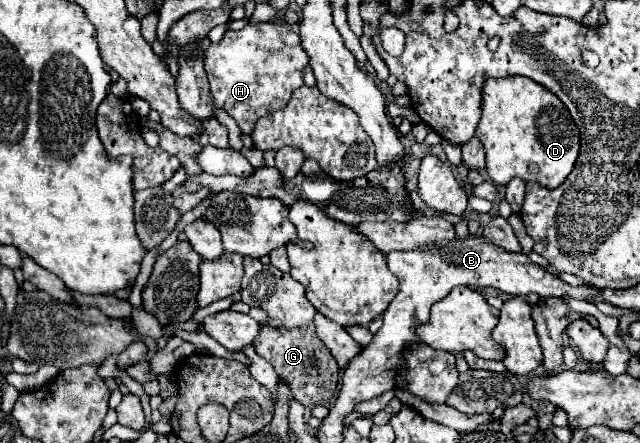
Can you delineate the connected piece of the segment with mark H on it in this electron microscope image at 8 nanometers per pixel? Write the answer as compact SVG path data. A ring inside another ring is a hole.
M267 22L267 24L247 24L239 32L225 32L219 44L211 44L205 52L205 72L211 84L211 96L215 108L227 110L235 122L241 126L241 132L251 134L255 122L275 110L281 110L289 104L293 90L303 86L303 70L309 66L309 56L301 48L301 38L287 24Z

